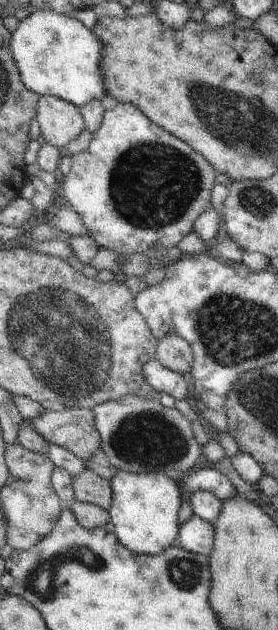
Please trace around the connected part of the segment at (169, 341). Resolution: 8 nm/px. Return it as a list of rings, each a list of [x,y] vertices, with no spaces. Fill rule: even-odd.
[[[166,334],[158,342],[155,358],[165,368],[185,374],[191,371],[194,354],[185,338],[181,338],[177,334]]]

